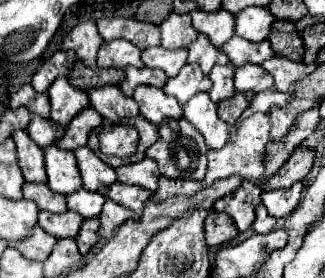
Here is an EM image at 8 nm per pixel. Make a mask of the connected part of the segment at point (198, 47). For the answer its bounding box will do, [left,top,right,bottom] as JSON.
[188,35,230,75]

